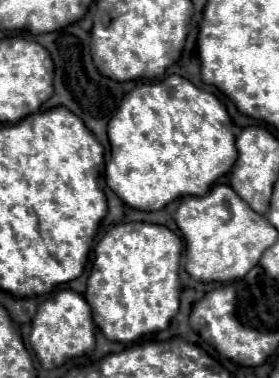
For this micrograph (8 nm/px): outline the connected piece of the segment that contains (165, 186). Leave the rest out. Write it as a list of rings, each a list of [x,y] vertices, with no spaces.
[[[170,75],[162,81],[139,82],[124,95],[118,113],[108,123],[108,139],[112,125],[112,165],[106,163],[108,187],[130,207],[140,211],[158,211],[182,195],[206,195],[210,185],[226,175],[236,161],[236,145],[232,119],[216,95],[198,89],[180,75]]]

